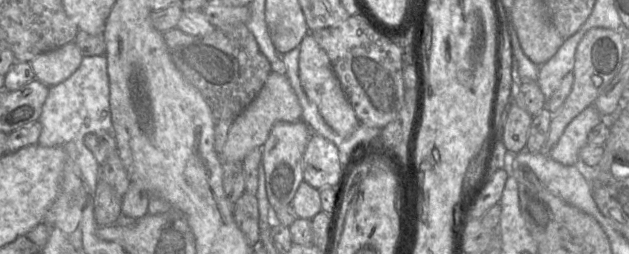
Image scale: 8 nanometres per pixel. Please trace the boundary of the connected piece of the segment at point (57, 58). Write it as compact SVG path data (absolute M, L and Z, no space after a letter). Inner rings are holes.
M73 41L55 50L41 53L31 62L35 79L48 87L68 79L80 66L83 55Z

